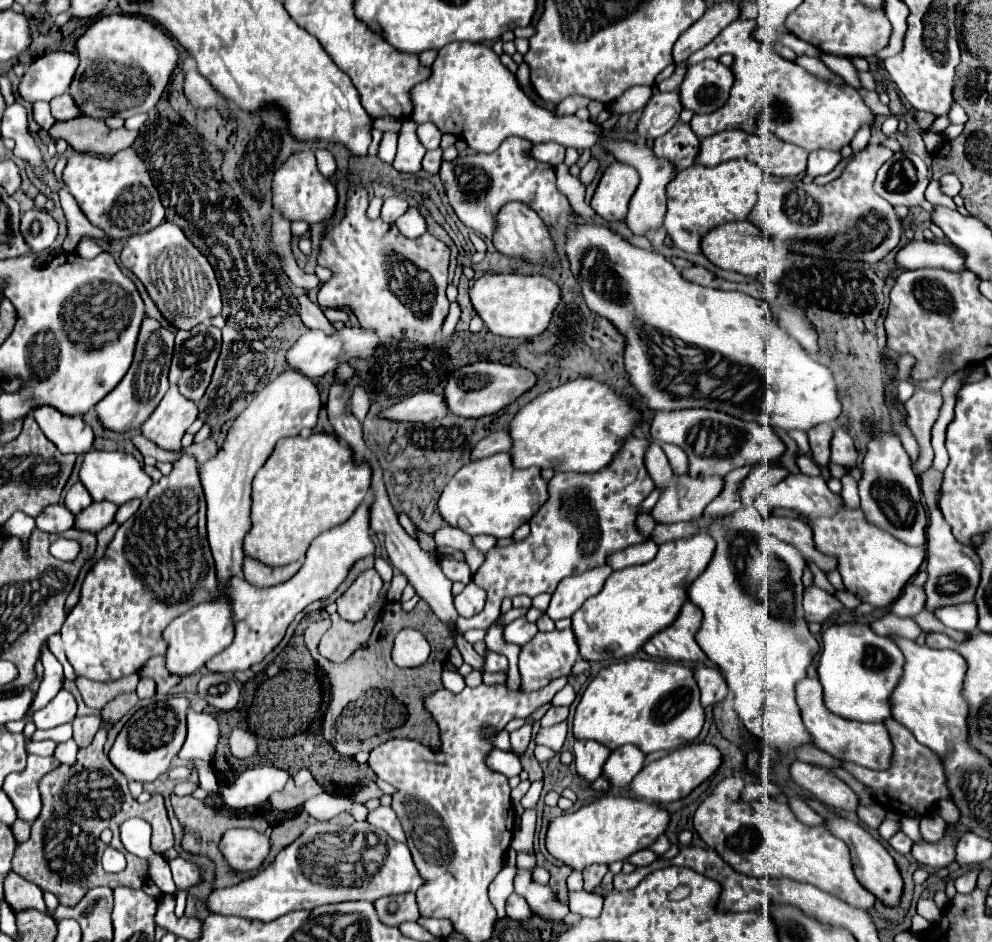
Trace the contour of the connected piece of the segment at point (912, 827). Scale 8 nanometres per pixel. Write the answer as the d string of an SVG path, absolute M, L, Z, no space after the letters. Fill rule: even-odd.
M915 814L903 816L903 820L901 820L901 832L905 832L913 842L923 842L921 832L919 832L919 820L921 820L921 816L915 816Z

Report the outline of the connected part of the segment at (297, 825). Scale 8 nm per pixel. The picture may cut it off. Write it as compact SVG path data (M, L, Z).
M303 812L299 816L295 816L295 818L291 818L291 820L285 820L283 824L275 826L273 832L271 832L271 852L265 858L263 866L271 864L271 860L279 854L279 850L289 846L305 830L305 826L309 826L309 816L303 814Z

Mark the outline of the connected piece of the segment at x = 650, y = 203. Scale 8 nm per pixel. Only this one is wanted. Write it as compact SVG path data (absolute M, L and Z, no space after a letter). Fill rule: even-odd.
M605 142L607 150L613 152L613 156L619 160L619 162L625 162L625 164L631 164L633 168L637 168L639 176L641 176L641 184L637 188L637 192L633 194L631 202L629 202L629 212L627 212L627 226L629 230L635 234L635 236L645 236L649 230L655 230L661 226L663 222L663 216L665 216L665 184L673 180L675 172L673 172L673 166L667 162L667 160L659 160L653 156L651 148L649 146L637 146L633 142Z

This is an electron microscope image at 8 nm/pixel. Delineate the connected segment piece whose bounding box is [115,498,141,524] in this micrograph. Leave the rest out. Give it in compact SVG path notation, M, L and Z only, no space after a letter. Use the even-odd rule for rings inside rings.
M135 498L135 500L131 500L131 502L127 502L127 504L123 504L123 506L119 506L119 512L117 512L117 516L115 516L115 522L125 522L127 518L131 518L135 512L137 512L137 508L139 508L139 504L141 504L141 500L139 498Z

